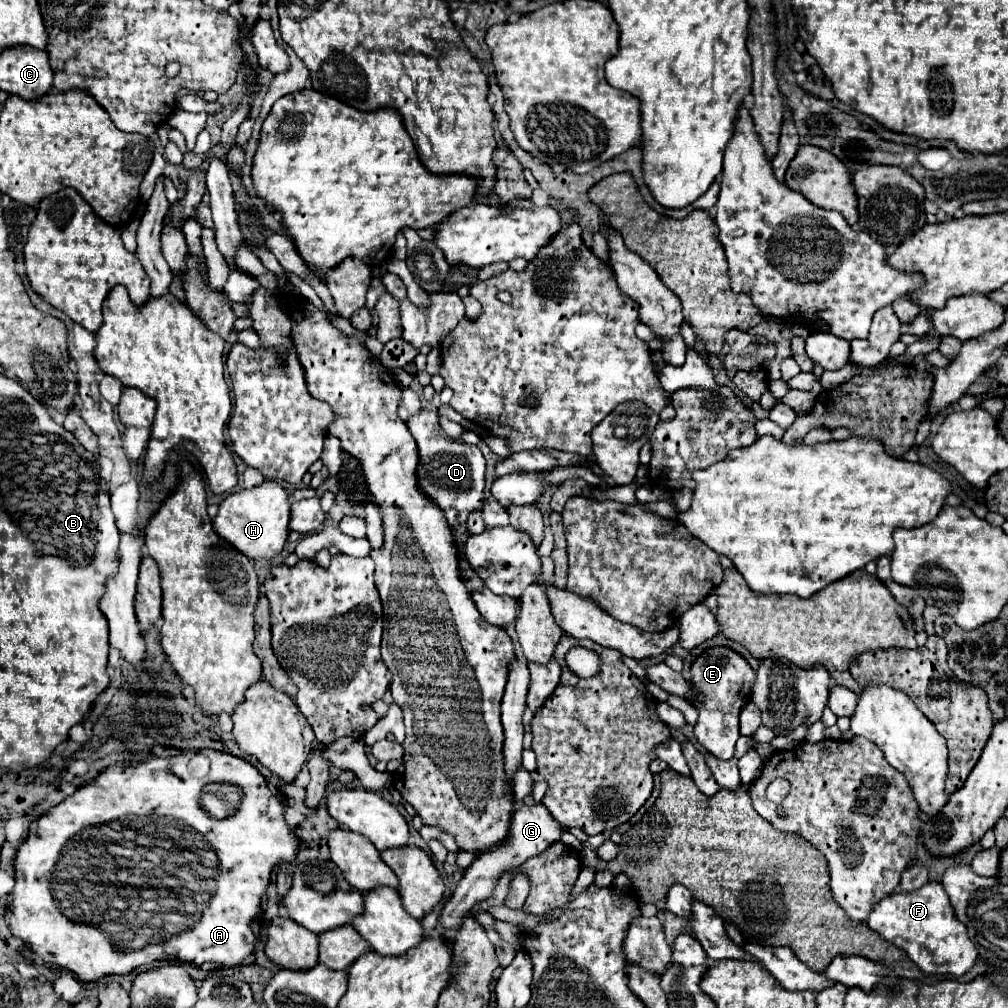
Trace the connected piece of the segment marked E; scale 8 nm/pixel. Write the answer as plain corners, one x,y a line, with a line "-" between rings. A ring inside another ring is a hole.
710,647
700,657
694,659
690,667
690,683
696,693
702,695
702,701
696,703
698,711
698,723
694,725
694,735
698,743
718,759
732,759
734,757
734,745
740,737
738,717
746,703
750,703
752,697
752,685
756,681
756,671
750,667
750,663
736,653
730,647

